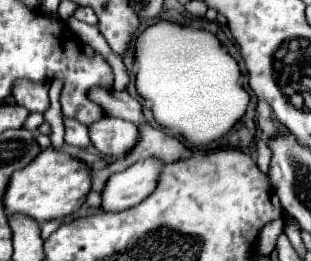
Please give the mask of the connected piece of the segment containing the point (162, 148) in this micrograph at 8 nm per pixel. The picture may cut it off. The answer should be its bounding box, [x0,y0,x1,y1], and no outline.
[107,123,185,173]

